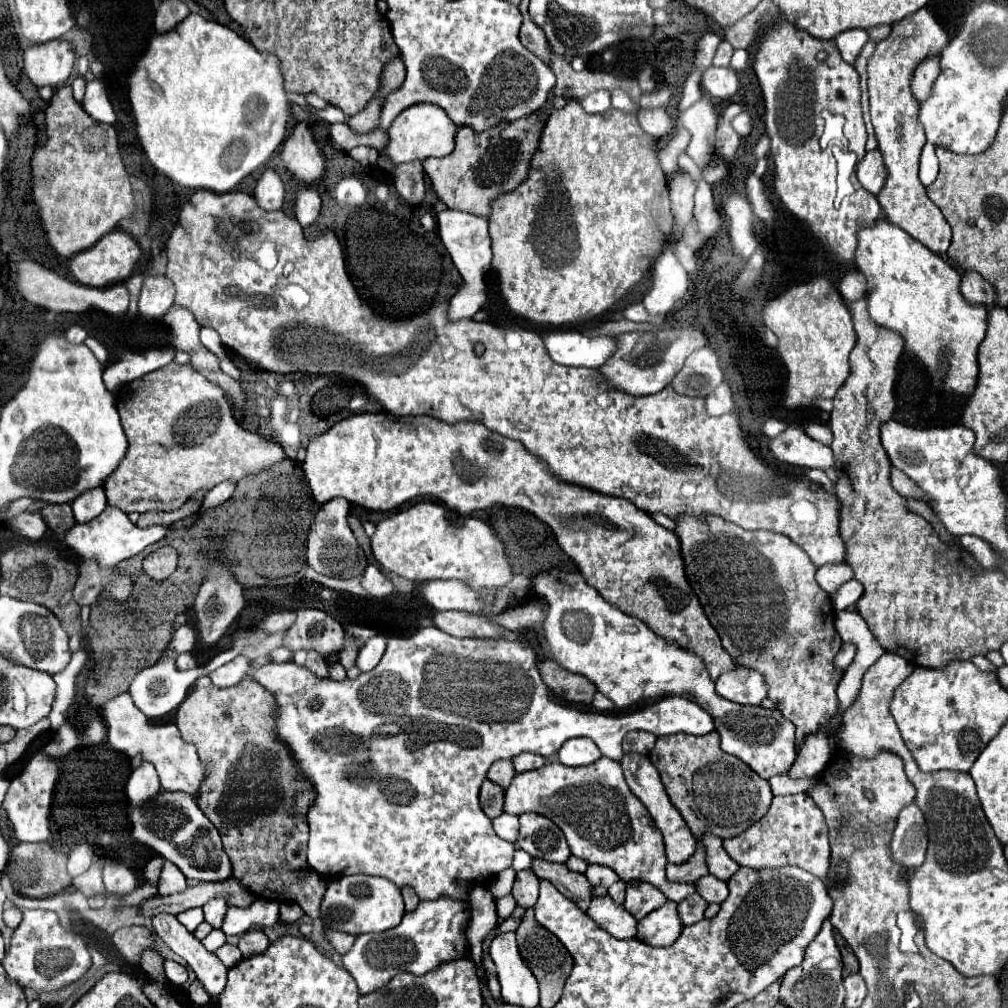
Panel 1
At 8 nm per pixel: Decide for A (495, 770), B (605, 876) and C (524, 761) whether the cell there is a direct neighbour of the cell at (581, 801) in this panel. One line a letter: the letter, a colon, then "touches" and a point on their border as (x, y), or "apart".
A: touches (511, 781)
B: touches (608, 866)
C: touches (532, 769)

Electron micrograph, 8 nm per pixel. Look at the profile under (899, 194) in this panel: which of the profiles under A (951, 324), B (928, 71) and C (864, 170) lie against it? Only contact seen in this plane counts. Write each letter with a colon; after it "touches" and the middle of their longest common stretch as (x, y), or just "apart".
A: touches (909, 235)
B: touches (913, 74)
C: touches (885, 169)

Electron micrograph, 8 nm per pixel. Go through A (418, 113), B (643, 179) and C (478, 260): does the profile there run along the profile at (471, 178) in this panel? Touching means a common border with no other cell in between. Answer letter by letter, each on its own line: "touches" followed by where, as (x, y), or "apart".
A: touches (448, 153)
B: touches (528, 171)
C: touches (469, 212)

